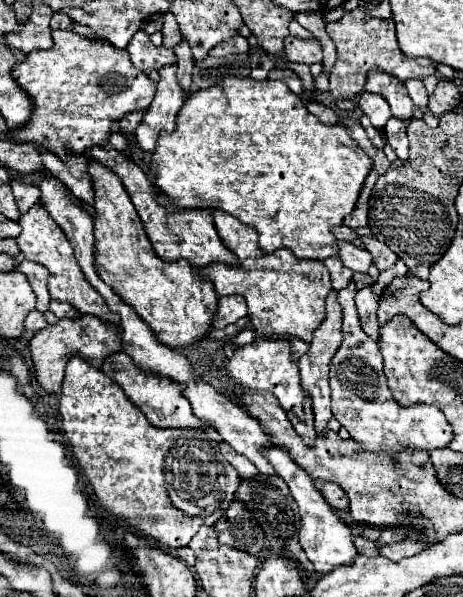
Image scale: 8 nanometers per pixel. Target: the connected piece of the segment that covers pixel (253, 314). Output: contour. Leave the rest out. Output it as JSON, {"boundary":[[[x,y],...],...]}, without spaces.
{"boundary":[[[211,210],[213,220],[223,244],[239,258],[239,266],[223,266],[223,264],[207,264],[197,268],[197,274],[201,274],[203,278],[209,278],[215,284],[217,294],[221,296],[229,296],[229,294],[241,294],[247,302],[249,308],[249,318],[251,324],[255,326],[255,330],[265,336],[265,338],[301,338],[305,342],[311,342],[315,328],[323,322],[325,318],[325,298],[327,292],[331,290],[331,278],[329,278],[329,270],[325,268],[323,262],[319,260],[299,260],[295,254],[291,254],[289,248],[279,248],[273,254],[265,254],[263,250],[259,250],[257,246],[257,234],[255,230],[251,230],[251,226],[243,226],[241,222],[237,222],[231,214],[223,212],[223,210]]]}

